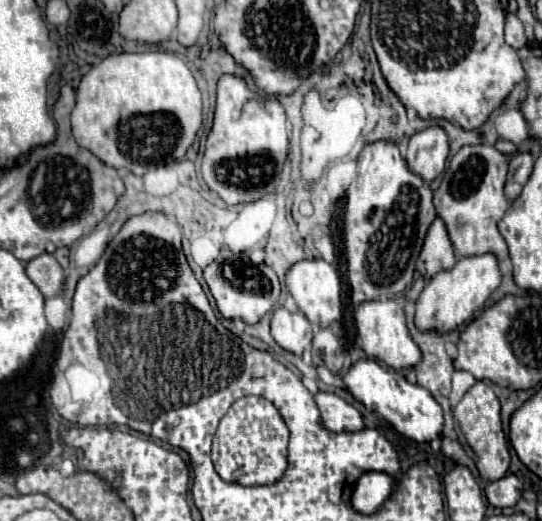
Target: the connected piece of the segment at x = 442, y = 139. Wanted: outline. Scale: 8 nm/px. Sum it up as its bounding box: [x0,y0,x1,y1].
[406,127,448,183]

